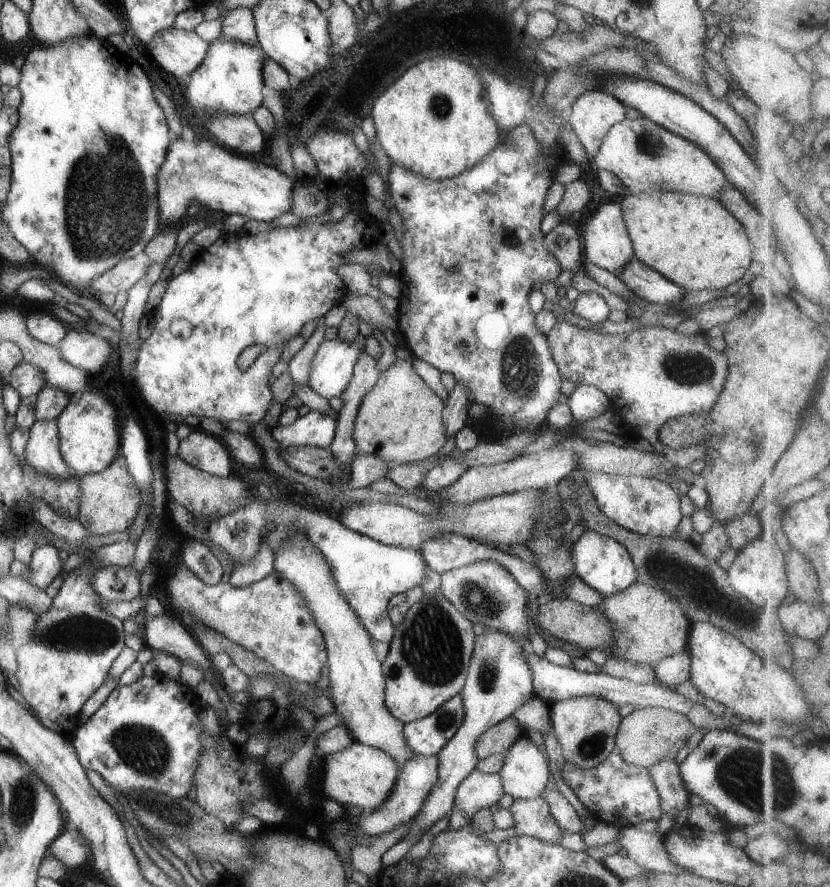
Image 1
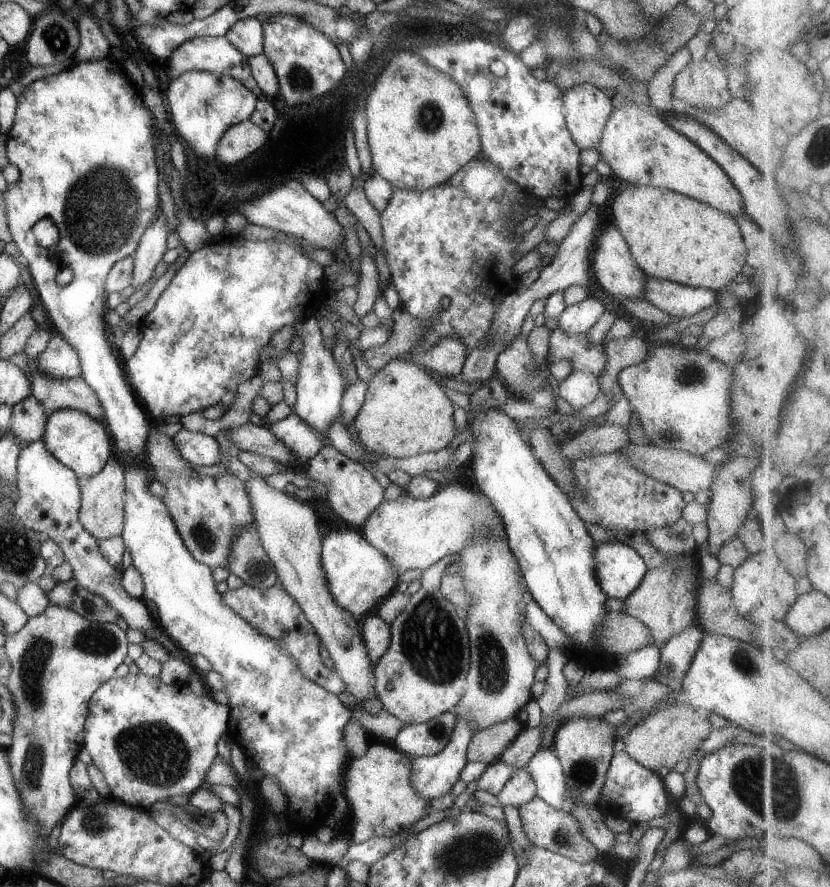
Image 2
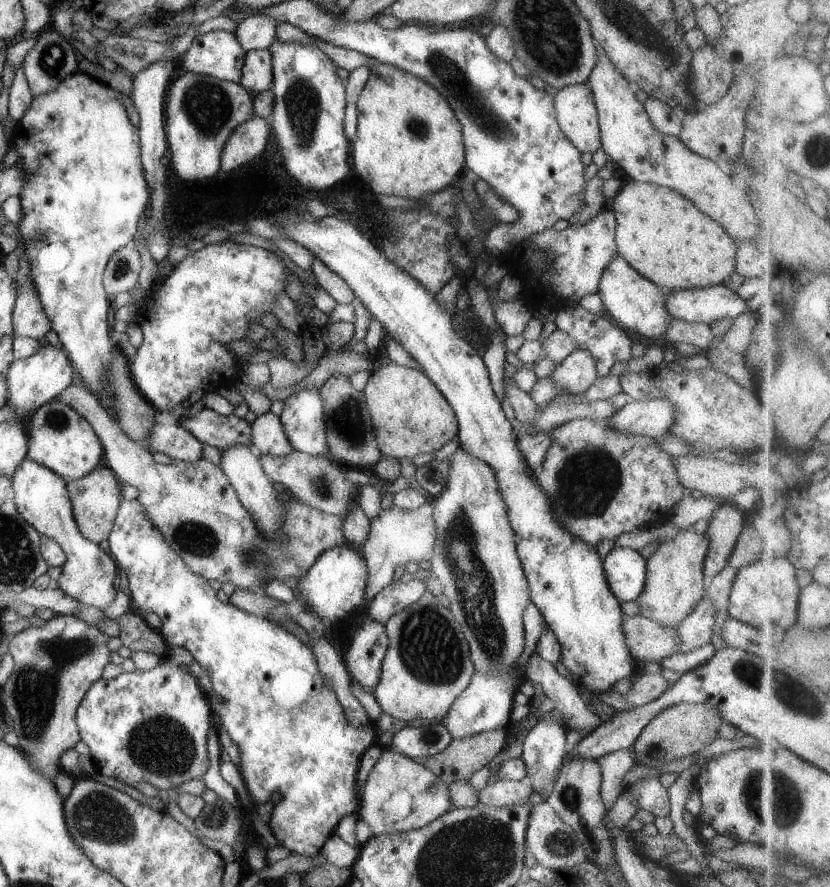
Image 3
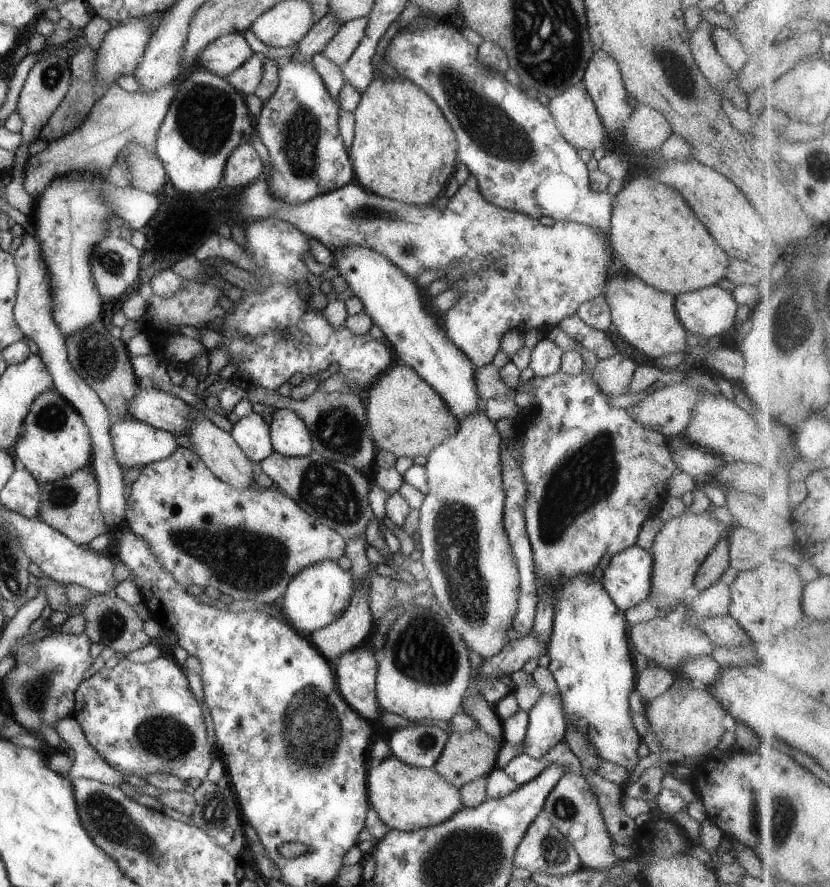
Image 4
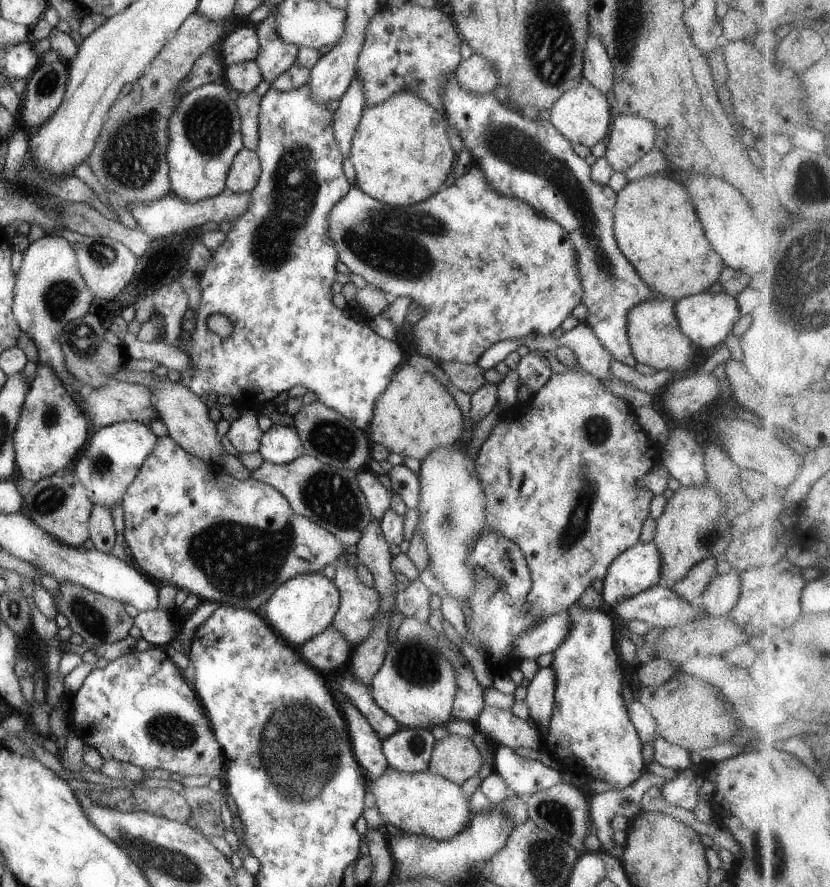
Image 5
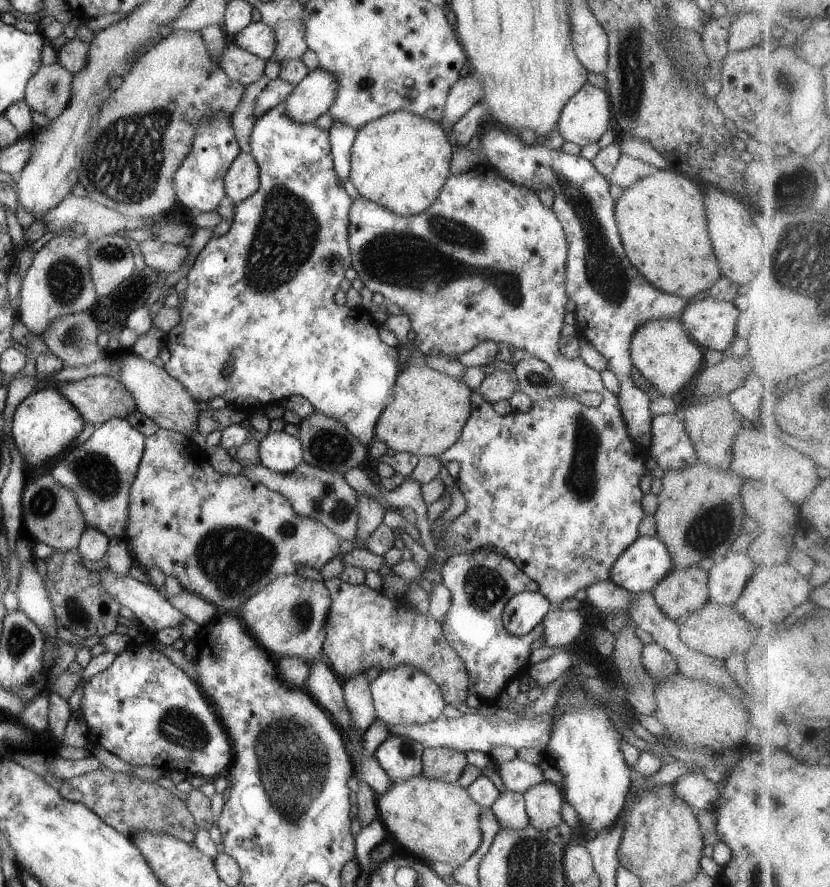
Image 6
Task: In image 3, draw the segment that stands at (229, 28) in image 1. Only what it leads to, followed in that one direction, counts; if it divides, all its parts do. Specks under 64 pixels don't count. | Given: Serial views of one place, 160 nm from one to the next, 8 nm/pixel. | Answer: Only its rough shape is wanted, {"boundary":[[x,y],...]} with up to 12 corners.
{"boundary":[[250,15],[234,34],[245,52],[264,50],[280,22]]}

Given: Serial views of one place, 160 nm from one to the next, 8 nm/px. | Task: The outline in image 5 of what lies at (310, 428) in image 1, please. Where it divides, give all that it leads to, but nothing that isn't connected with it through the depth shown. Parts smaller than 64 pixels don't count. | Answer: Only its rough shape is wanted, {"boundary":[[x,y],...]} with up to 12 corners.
{"boundary":[[241,410],[227,437],[240,453],[259,450],[258,410]]}

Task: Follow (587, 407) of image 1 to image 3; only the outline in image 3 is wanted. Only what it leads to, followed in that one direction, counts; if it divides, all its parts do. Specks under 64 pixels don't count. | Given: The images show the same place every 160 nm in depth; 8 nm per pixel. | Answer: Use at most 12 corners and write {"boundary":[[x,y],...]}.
{"boundary":[[577,348],[549,379],[580,395],[599,378],[588,350]]}

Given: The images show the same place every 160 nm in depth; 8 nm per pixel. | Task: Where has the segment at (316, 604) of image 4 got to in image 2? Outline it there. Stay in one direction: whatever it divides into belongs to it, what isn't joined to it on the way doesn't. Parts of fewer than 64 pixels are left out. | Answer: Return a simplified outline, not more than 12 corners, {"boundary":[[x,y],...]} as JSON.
{"boundary":[[356,528],[327,532],[334,600],[360,621],[376,664],[391,641],[377,608],[396,590],[391,560]]}

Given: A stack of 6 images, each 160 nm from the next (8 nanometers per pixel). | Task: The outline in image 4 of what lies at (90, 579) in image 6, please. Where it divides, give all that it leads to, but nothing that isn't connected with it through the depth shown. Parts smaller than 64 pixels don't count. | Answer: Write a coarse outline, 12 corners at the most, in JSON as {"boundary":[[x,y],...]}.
{"boundary":[[93,594],[80,612],[94,643],[129,654],[152,642],[134,606]]}

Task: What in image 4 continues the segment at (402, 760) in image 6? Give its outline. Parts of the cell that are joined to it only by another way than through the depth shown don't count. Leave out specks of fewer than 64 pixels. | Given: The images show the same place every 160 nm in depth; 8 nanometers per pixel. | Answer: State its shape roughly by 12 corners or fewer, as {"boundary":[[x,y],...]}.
{"boundary":[[410,724],[392,731],[390,754],[413,767],[440,758],[449,734]]}

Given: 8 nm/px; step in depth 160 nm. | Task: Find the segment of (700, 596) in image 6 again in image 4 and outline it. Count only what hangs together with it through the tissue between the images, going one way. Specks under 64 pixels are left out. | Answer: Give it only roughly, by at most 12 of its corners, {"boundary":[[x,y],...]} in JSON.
{"boundary":[[724,536],[696,571],[694,593],[716,584],[729,566]]}

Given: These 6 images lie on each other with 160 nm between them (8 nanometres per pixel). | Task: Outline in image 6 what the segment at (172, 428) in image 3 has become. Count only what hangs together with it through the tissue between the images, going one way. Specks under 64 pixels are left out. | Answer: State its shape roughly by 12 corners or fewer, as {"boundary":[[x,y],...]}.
{"boundary":[[127,418],[98,426],[52,476],[87,524],[124,537],[145,437]]}

